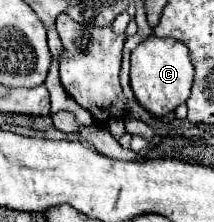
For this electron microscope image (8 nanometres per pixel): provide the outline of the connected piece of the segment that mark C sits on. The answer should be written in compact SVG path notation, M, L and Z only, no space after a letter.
M149 37L147 41L139 43L131 53L131 89L139 105L155 117L175 111L175 107L189 99L193 75L195 71L189 49L181 41Z

